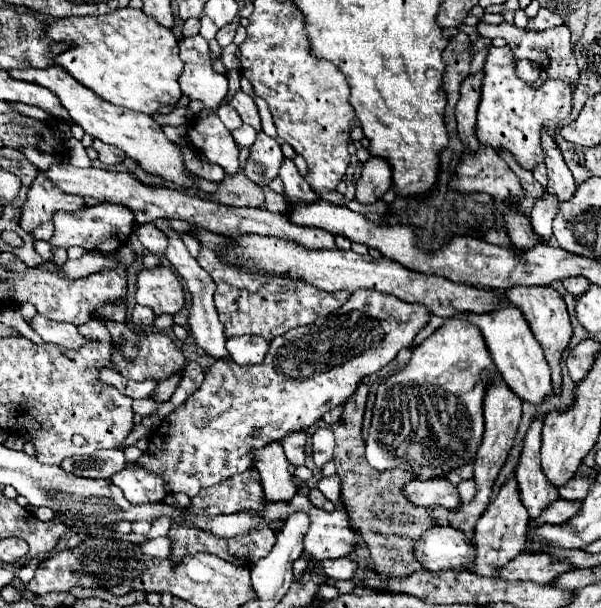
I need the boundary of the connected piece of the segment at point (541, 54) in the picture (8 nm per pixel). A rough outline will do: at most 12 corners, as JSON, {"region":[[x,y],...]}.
{"region":[[480,21],[482,37],[506,39],[516,59],[550,79],[578,83],[568,25],[526,31]]}

